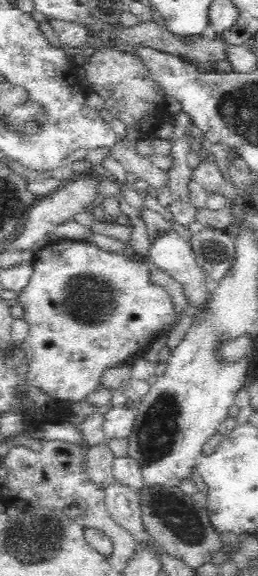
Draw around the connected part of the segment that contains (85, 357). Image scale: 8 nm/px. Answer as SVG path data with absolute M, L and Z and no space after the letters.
M50 239L45 247L34 253L33 273L28 286L18 294L17 302L23 307L23 317L28 321L29 333L20 344L23 358L28 360L30 365L30 374L27 379L27 385L42 390L50 397L56 397L60 400L70 401L71 403L80 402L87 398L94 390L102 385L102 376L106 370L112 370L116 366L129 366L142 359L147 348L150 348L156 338L168 330L176 322L176 310L172 298L168 295L162 286L150 280L150 271L148 264L142 262L140 255L130 256L130 254L119 254L113 251L106 251L97 246L79 242L78 240L57 240Z

